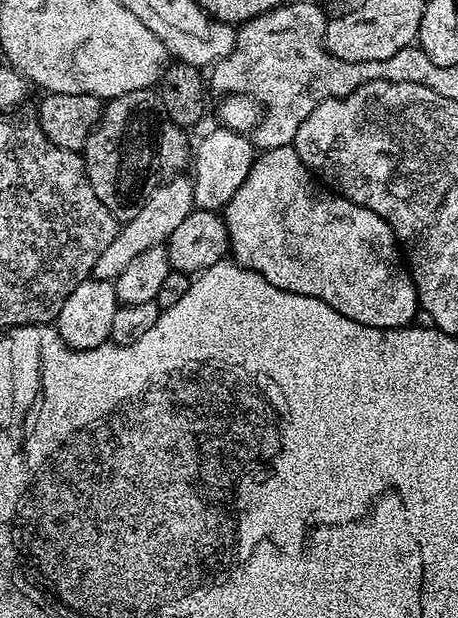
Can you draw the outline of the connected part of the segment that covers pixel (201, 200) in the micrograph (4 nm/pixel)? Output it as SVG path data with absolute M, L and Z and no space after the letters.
M221 126L215 128L192 152L193 202L197 211L219 211L229 204L236 190L247 180L256 155L253 141L247 135Z

